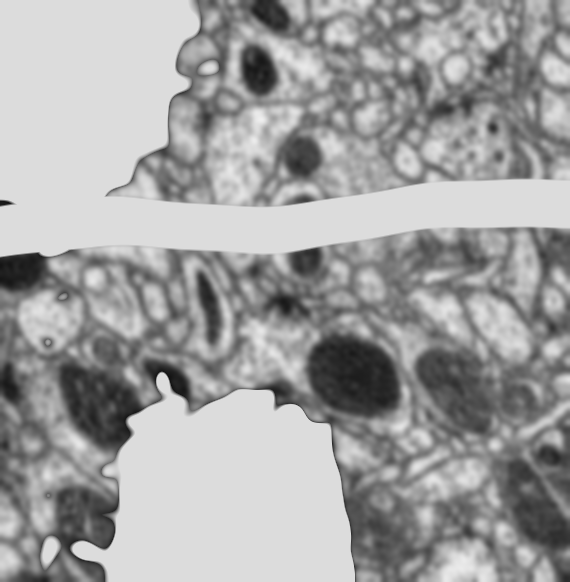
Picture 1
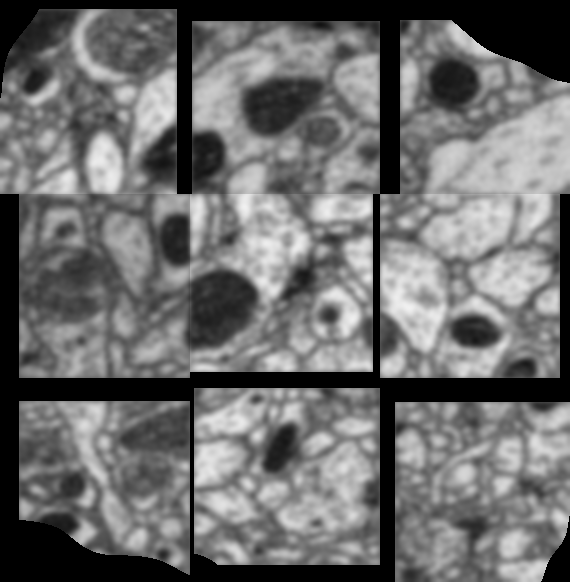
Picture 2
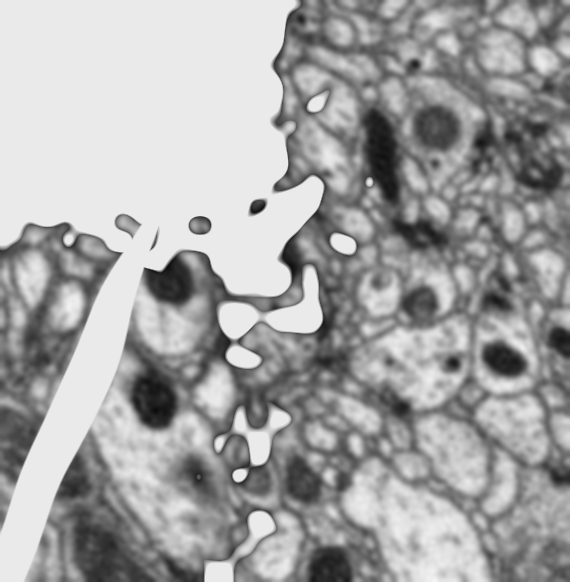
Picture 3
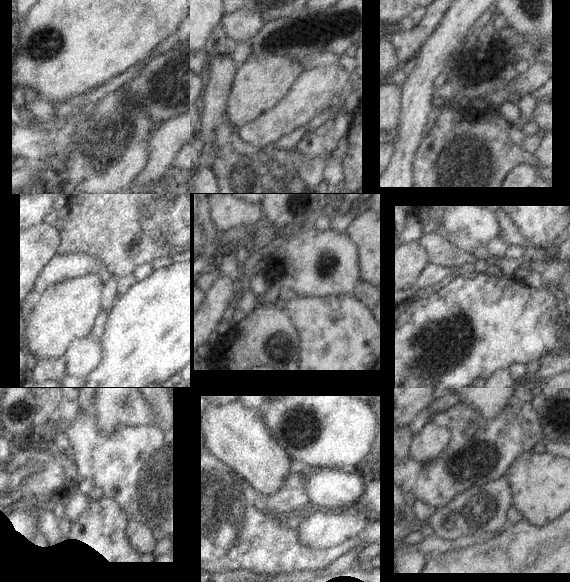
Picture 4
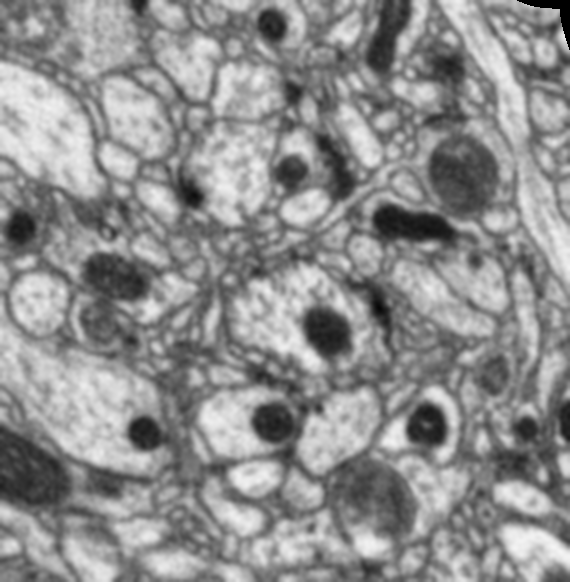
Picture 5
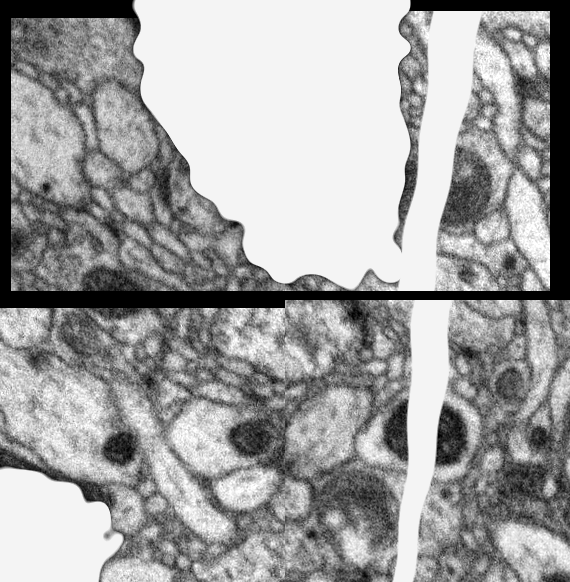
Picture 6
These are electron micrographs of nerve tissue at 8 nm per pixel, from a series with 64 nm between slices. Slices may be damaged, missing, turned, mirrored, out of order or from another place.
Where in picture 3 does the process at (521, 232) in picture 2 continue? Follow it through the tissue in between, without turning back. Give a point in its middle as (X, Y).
(502, 493)

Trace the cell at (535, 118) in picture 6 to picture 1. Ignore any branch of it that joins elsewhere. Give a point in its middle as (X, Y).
(560, 115)

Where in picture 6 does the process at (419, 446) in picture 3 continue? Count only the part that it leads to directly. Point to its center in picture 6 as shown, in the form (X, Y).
(126, 132)

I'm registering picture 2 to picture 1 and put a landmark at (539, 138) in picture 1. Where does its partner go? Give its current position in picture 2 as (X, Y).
(310, 559)

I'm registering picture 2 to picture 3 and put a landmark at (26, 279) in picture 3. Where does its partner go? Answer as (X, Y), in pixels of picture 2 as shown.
(59, 183)

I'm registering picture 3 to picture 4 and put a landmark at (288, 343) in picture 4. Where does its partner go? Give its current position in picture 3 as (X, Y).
(424, 315)

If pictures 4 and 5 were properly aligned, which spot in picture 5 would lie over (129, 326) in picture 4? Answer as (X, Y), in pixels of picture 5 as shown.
(79, 134)

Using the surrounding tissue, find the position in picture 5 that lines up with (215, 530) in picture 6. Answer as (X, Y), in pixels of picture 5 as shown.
(235, 517)

